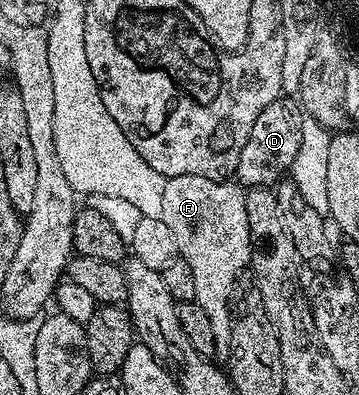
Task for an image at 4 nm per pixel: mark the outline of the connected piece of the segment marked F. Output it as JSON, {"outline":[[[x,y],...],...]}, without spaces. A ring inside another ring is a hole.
{"outline":[[[173,176],[167,179],[165,192],[162,195],[161,218],[169,224],[173,236],[177,239],[179,258],[196,268],[193,285],[197,287],[195,293],[196,304],[205,311],[213,331],[214,357],[226,360],[231,355],[231,282],[239,278],[242,270],[246,271],[251,264],[251,237],[249,236],[249,216],[245,216],[245,190],[242,185],[231,180],[206,178],[205,176]]]}

